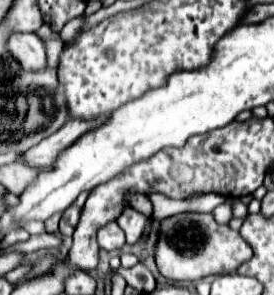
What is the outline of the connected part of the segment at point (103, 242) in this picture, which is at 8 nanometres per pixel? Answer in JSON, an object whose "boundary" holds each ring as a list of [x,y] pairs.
{"boundary":[[[106,223],[98,229],[98,245],[102,249],[120,249],[124,243],[124,231],[118,227],[118,223]]]}

